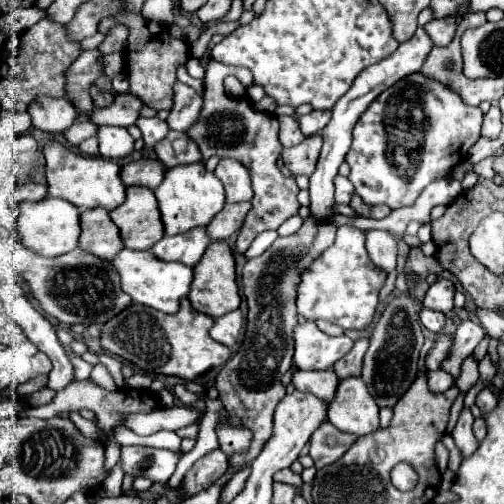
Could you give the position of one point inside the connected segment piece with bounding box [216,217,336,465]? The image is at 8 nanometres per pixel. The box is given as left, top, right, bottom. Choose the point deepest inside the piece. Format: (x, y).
(249, 385)

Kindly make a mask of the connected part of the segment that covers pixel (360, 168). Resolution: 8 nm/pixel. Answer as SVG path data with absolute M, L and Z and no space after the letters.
M412 73L380 93L372 105L360 115L354 127L354 139L350 151L346 153L346 163L350 165L348 179L354 183L356 193L368 205L390 205L398 209L402 205L412 205L426 185L436 181L440 173L450 171L458 163L466 161L468 149L478 141L482 127L480 107L466 105L458 93L452 93L446 85L422 77L422 73Z

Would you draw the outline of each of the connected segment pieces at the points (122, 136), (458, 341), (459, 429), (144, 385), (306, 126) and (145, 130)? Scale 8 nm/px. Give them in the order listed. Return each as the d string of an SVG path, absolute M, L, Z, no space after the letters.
M100 127L98 139L104 159L122 159L134 151L134 139L124 127Z
M462 321L458 325L458 329L456 329L456 333L452 337L450 355L444 359L444 363L440 367L442 371L446 371L446 373L450 373L454 377L454 383L456 383L458 375L460 375L460 367L462 367L464 359L468 355L472 355L474 347L482 341L482 337L484 337L484 331L482 331L482 327L478 323Z
M464 407L464 409L460 411L456 429L454 429L454 433L452 433L452 439L454 439L456 447L462 451L464 457L472 455L472 453L476 451L476 447L478 447L478 441L476 441L474 433L472 433L472 421L474 421L474 417L472 417L470 409Z
M142 372L134 373L134 375L130 375L130 377L124 377L124 385L130 387L130 389L148 389L148 385L150 385L152 381L152 375Z
M312 111L312 113L308 113L308 115L302 115L300 119L298 119L298 123L300 123L300 131L308 137L308 135L316 135L316 133L320 133L326 125L328 125L328 121L330 121L330 111Z
M140 117L138 121L136 121L136 125L138 125L138 129L142 131L142 137L144 137L144 141L146 141L146 147L154 147L160 139L164 139L166 137L166 133L170 131L168 129L168 125L164 123L164 121L160 121L158 117Z

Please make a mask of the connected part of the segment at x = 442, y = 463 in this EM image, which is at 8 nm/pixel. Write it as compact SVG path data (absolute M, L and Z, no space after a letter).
M441 440L436 443L435 455L437 467L440 473L443 474L448 467L449 451Z

